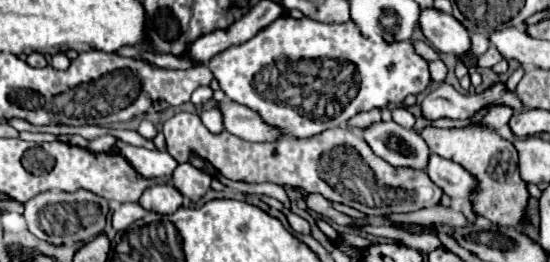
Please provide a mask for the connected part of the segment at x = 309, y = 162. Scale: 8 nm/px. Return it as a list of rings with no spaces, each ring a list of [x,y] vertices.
[[[180,112],[164,122],[162,132],[166,136],[168,154],[178,164],[184,164],[192,152],[196,152],[228,180],[246,184],[274,182],[278,186],[298,186],[306,192],[318,192],[330,202],[342,202],[368,216],[414,212],[438,204],[438,198],[442,196],[442,190],[434,186],[424,170],[394,170],[392,166],[386,166],[386,162],[382,162],[382,158],[378,158],[364,142],[360,130],[330,128],[314,138],[286,138],[256,144],[234,138],[232,134],[226,134],[226,130],[214,136],[202,124],[196,112]]]

